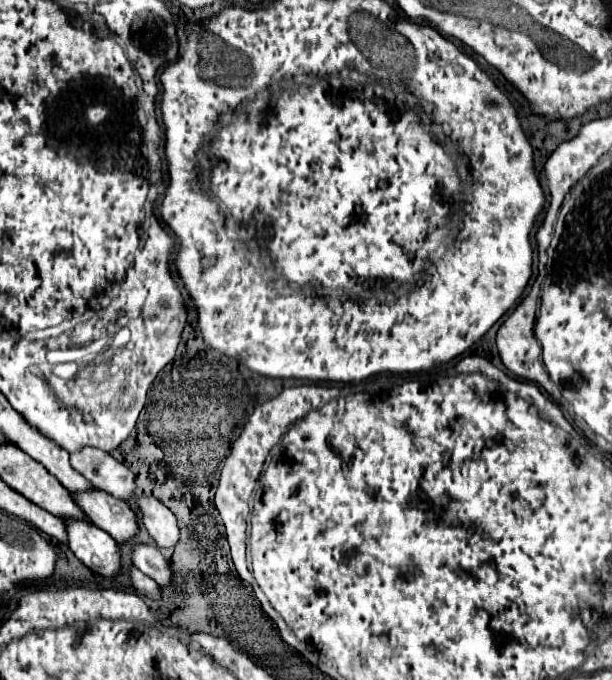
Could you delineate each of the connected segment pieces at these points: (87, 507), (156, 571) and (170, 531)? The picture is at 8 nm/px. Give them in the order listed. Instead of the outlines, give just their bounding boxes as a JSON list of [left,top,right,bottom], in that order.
[[71,489,137,543],[131,543,171,585],[137,495,179,547]]

